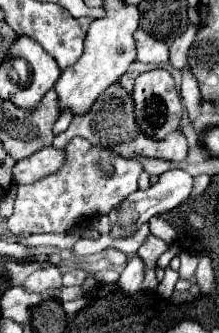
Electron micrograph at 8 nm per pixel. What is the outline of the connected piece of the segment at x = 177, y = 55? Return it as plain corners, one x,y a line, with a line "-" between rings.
189,23
187,29
179,37
173,39
173,43
171,43
171,65
175,69
187,67
187,51
195,39
195,33
197,33
197,25

